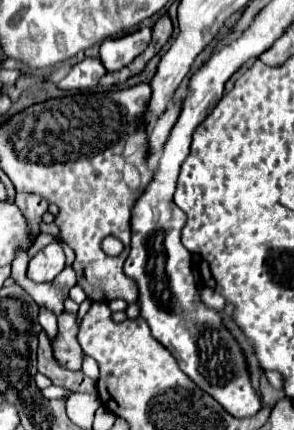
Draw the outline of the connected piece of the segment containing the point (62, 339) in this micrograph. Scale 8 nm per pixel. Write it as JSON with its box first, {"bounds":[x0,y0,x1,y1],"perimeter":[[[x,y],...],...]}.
{"bounds":[52,313,83,369],"perimeter":[[[71,313],[59,315],[59,337],[52,344],[57,361],[69,369],[81,369],[81,357],[83,357],[83,351],[77,343],[79,327],[75,319],[77,317]]]}

